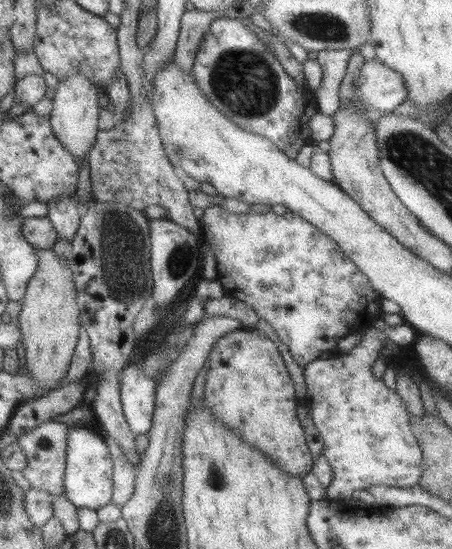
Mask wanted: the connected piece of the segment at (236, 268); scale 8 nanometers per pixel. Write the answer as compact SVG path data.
M219 205L208 206L204 210L202 218L199 220L201 226L201 241L206 242L210 249L213 251L215 262L217 265L217 282L224 288L224 295L236 298L248 305L250 305L254 312L256 312L258 318L262 318L272 330L274 334L278 336L278 340L282 342L285 348L288 348L292 358L300 368L304 368L308 362L316 358L320 358L322 352L328 352L333 347L337 346L337 342L344 335L350 333L356 333L360 330L367 329L372 326L374 320L380 317L382 296L369 286L368 280L353 266L352 261L348 260L342 250L338 248L338 244L333 242L332 238L328 238L324 232L320 232L320 229L312 224L305 222L302 218L299 218L296 213L291 211L286 212L283 216L278 216L272 212L266 214L258 214L258 222L256 222L256 216L253 212L249 213L226 213Z

